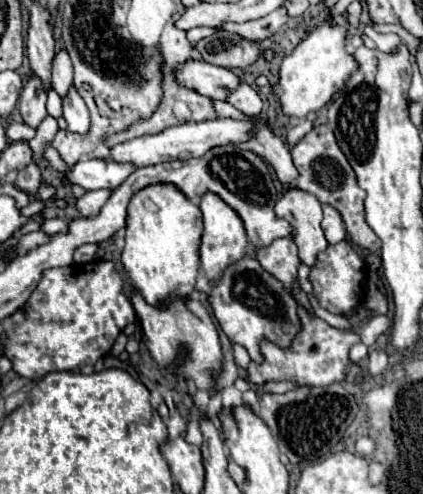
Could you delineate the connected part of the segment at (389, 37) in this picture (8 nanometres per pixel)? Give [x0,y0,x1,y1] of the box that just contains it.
[363,25,403,53]

